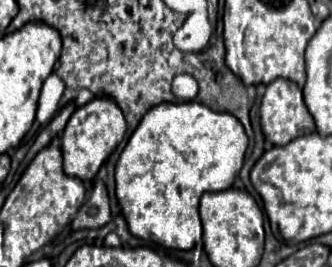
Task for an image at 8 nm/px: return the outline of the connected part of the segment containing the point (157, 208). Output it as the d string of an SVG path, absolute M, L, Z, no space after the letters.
M196 101L160 103L152 107L142 117L116 163L116 197L130 233L166 249L192 249L202 239L202 223L198 215L200 197L208 191L224 191L232 187L242 169L246 147L248 137L244 127L230 113L216 113Z

